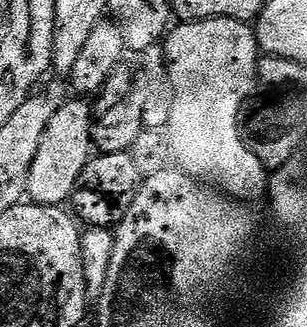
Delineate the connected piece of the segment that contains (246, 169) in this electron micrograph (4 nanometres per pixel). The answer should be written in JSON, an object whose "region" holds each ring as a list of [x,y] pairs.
{"region":[[[232,18],[187,20],[168,33],[165,53],[169,67],[169,85],[175,91],[173,116],[169,116],[165,133],[171,142],[171,152],[178,169],[203,185],[244,204],[251,204],[254,198],[262,199],[267,193],[268,167],[257,160],[257,156],[253,156],[239,135],[239,113],[243,102],[255,87],[261,61],[256,31],[248,23]]]}

